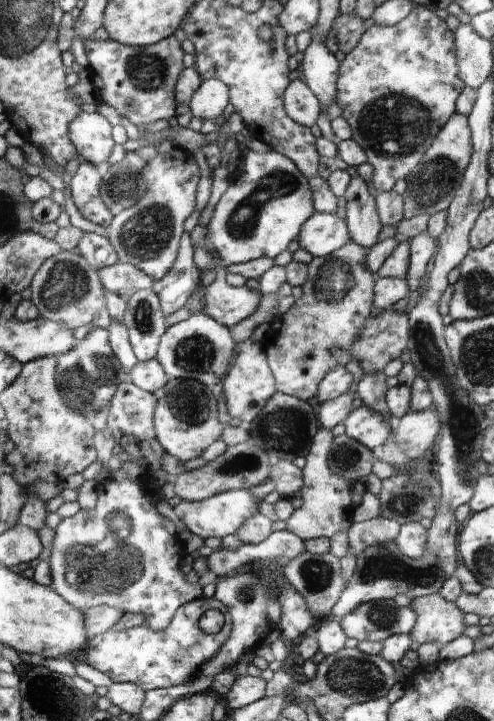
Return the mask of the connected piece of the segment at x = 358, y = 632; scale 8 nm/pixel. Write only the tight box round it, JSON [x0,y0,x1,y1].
[338,599,417,642]

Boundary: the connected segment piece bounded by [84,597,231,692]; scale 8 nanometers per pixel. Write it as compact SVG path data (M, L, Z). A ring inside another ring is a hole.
M201 597L178 608L173 622L162 632L154 632L146 624L128 630L112 628L89 641L84 655L91 666L104 672L113 683L134 683L148 692L150 689L186 684L199 673L202 664L209 663L218 655L230 636L229 608L215 597ZM210 608L224 614L224 626L217 634L208 634L198 625L202 614Z

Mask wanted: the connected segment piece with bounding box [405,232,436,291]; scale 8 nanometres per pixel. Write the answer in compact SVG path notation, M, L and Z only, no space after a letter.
M422 232L422 234L418 234L418 236L409 240L409 244L410 260L405 281L409 289L414 291L418 290L420 281L427 274L426 268L428 268L430 259L434 256L436 242L427 232Z

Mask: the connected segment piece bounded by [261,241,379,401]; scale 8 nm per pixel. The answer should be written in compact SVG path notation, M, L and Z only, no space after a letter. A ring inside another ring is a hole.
M348 242L330 255L314 257L308 263L308 278L301 286L303 294L300 299L286 312L272 319L270 327L261 341L262 348L268 354L269 366L273 370L277 382L277 392L295 396L307 401L314 398L319 390L320 381L336 366L345 366L350 360L350 348L358 336L358 330L372 312L372 288L377 284L376 276L368 263L369 249Z

